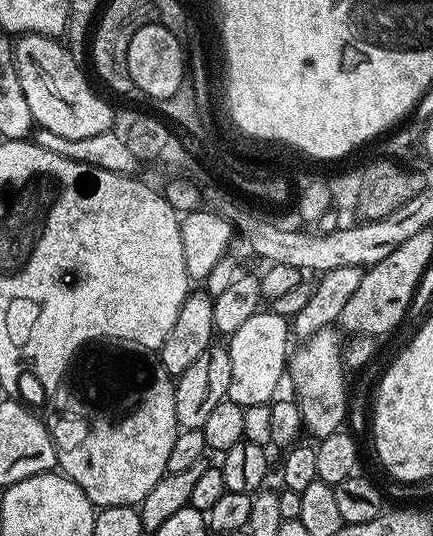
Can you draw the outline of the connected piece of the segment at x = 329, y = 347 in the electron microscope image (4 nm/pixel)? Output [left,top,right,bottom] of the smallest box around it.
[285,326,349,440]

